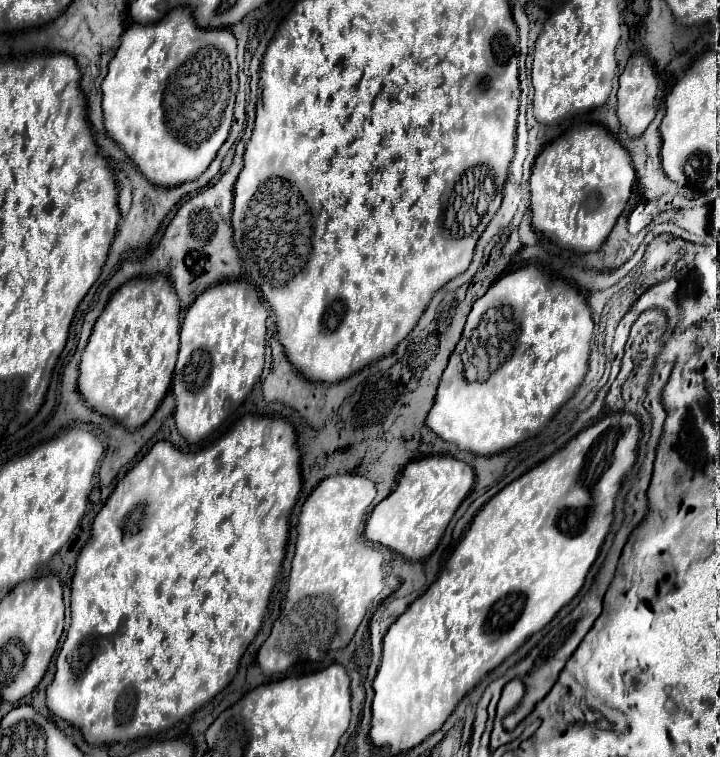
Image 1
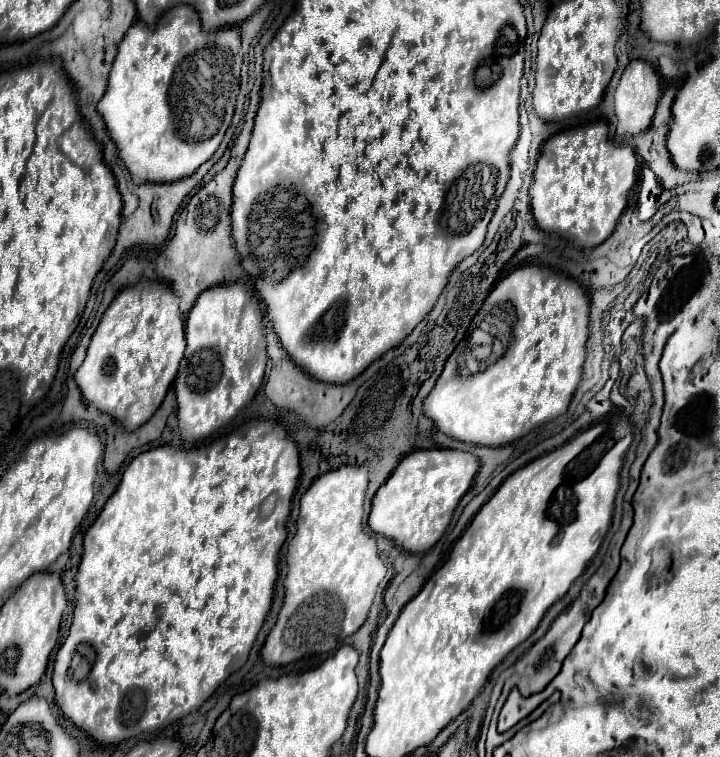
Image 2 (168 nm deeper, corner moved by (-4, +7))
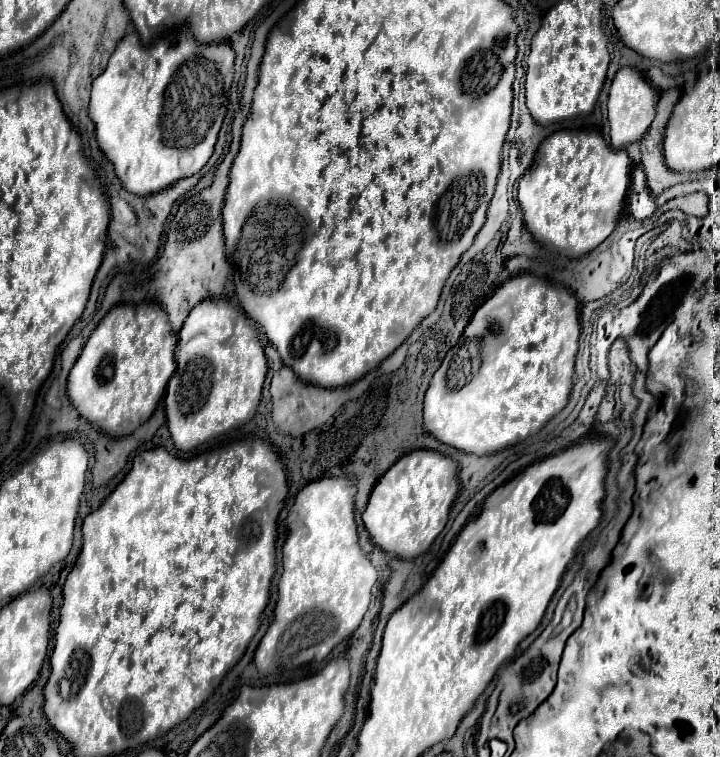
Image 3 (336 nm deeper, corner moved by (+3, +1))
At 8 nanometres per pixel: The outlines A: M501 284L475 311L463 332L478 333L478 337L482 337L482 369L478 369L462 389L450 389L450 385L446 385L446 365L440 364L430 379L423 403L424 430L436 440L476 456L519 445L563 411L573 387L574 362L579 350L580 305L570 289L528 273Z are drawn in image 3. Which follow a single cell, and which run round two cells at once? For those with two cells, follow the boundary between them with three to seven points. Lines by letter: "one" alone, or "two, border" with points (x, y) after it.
A: one

